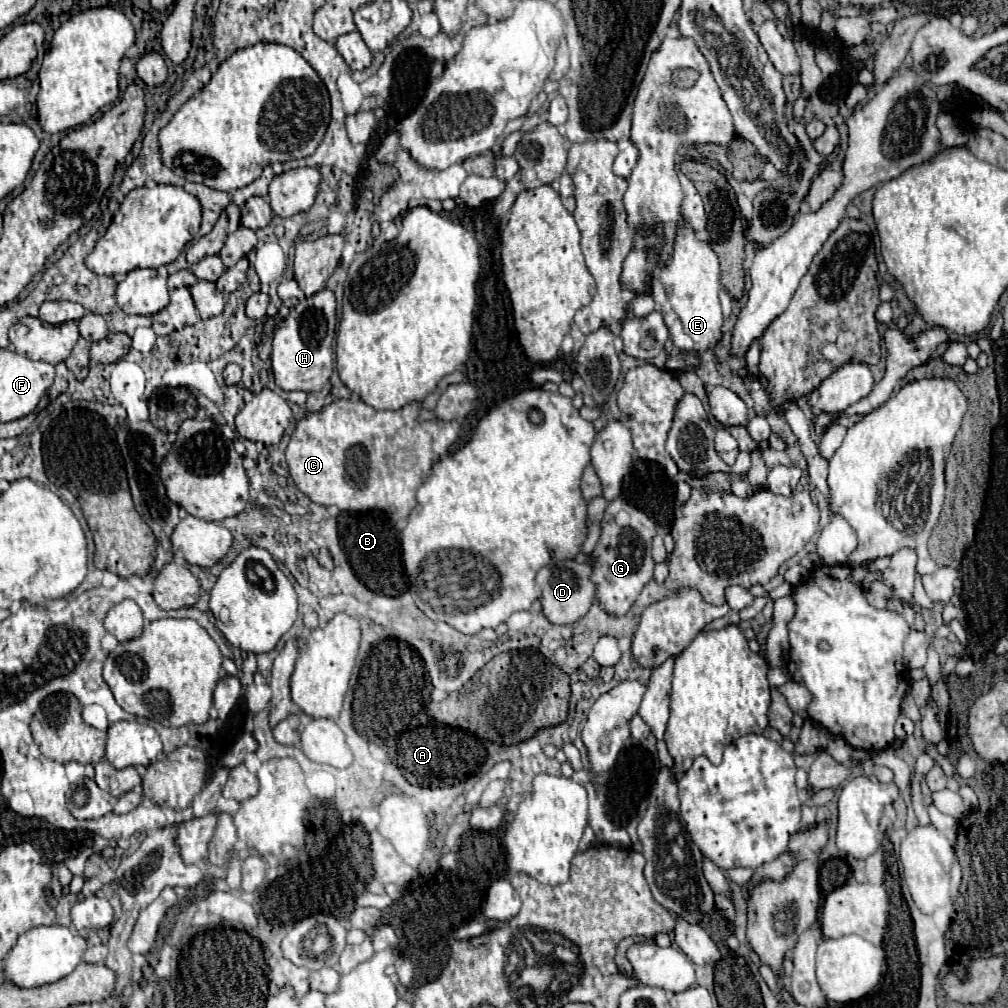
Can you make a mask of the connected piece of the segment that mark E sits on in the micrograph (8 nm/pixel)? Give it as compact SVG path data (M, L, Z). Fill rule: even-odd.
M680 225L674 241L674 253L666 267L656 269L652 277L652 297L656 309L664 315L670 339L680 351L714 349L722 339L722 311L720 311L720 267L718 257L710 245L702 245L692 229Z

